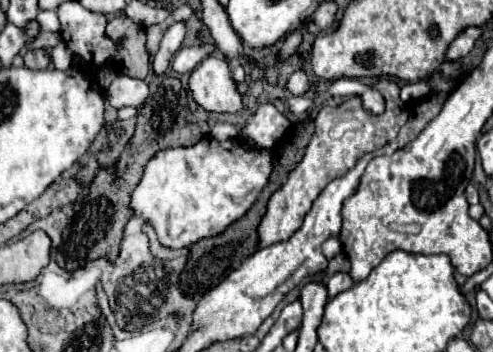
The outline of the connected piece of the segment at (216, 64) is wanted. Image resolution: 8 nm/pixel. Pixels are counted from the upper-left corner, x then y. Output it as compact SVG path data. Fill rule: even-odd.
M208 57L202 61L190 73L188 89L194 101L206 111L232 113L242 109L242 95L222 57Z

